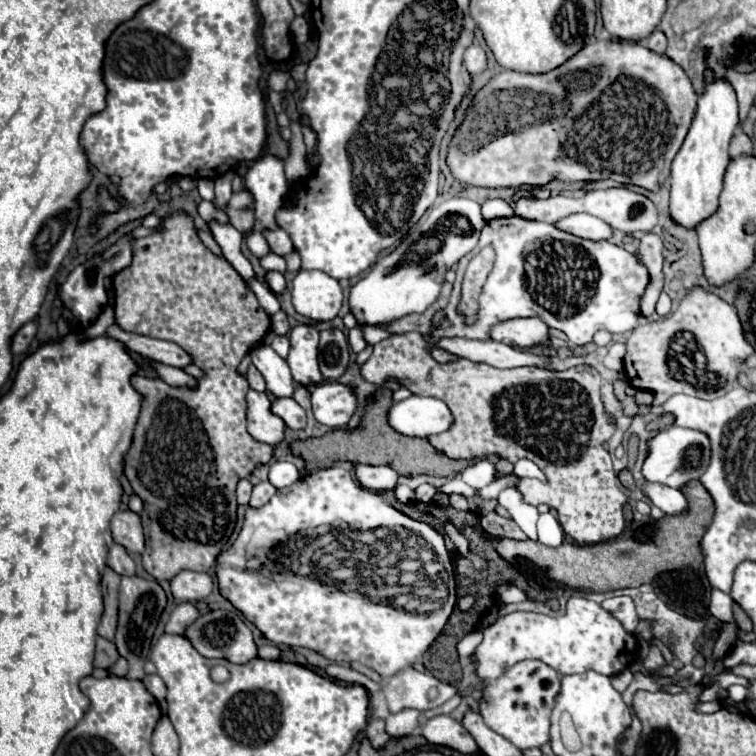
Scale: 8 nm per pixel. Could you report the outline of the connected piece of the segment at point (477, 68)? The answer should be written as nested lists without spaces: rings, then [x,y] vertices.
[[[471,45],[465,51],[465,65],[467,65],[467,71],[471,75],[483,73],[487,69],[487,53],[479,45]]]

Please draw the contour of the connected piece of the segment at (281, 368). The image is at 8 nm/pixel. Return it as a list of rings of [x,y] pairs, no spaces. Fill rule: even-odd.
[[[259,345],[251,353],[253,365],[259,369],[259,373],[267,381],[267,391],[275,397],[293,397],[295,381],[291,377],[289,365],[285,359],[281,359],[269,345]]]

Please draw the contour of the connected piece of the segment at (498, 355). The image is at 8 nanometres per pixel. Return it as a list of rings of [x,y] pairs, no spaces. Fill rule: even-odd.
[[[445,339],[439,341],[443,349],[449,349],[451,353],[477,361],[477,363],[487,363],[499,369],[513,369],[513,367],[541,367],[541,369],[551,369],[551,359],[545,355],[535,355],[533,351],[523,351],[523,349],[513,349],[509,345],[497,343],[493,339],[489,341],[469,341],[469,339]]]

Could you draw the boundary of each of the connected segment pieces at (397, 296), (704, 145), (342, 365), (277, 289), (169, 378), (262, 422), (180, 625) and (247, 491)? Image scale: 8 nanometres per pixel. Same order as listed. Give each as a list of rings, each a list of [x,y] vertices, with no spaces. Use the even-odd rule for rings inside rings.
[[[453,197],[433,207],[425,221],[419,221],[401,245],[389,255],[381,257],[353,287],[349,293],[349,309],[359,327],[381,325],[411,315],[423,313],[433,305],[445,283],[447,267],[455,265],[463,255],[473,251],[485,221],[479,205],[465,197]]]
[[[707,73],[707,91],[699,97],[693,125],[685,137],[683,147],[671,163],[671,219],[685,227],[697,229],[697,225],[719,209],[719,193],[723,189],[723,173],[729,163],[729,137],[737,129],[737,99],[727,81],[715,81]]]
[[[339,329],[321,331],[319,369],[325,379],[339,379],[349,367],[349,343]]]
[[[267,271],[267,273],[265,273],[265,283],[269,285],[269,289],[271,289],[275,295],[283,295],[285,289],[287,289],[287,281],[285,281],[283,273],[279,273],[279,271]]]
[[[155,363],[155,369],[157,369],[159,377],[167,385],[171,385],[171,387],[189,387],[189,389],[195,389],[197,387],[197,379],[191,377],[189,373],[185,373],[183,369],[169,367],[169,365],[161,365],[161,363]]]
[[[249,391],[247,393],[249,409],[247,409],[247,429],[253,439],[267,443],[271,447],[279,445],[285,437],[285,423],[269,411],[269,397],[267,393],[259,391]]]
[[[181,603],[175,607],[175,611],[171,613],[171,619],[165,625],[167,633],[183,633],[187,625],[191,625],[195,621],[195,617],[199,615],[197,607],[193,603]]]
[[[241,479],[239,485],[237,485],[237,501],[239,501],[239,505],[247,505],[249,503],[251,491],[253,491],[253,485],[247,479]]]

